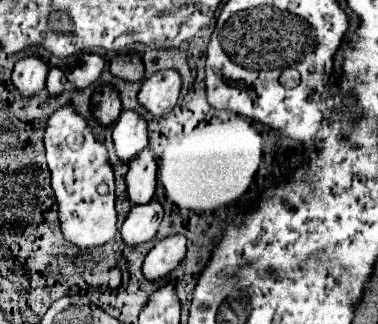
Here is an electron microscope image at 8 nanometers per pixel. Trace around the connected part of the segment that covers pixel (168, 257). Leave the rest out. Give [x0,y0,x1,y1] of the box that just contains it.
[142,235,186,283]

